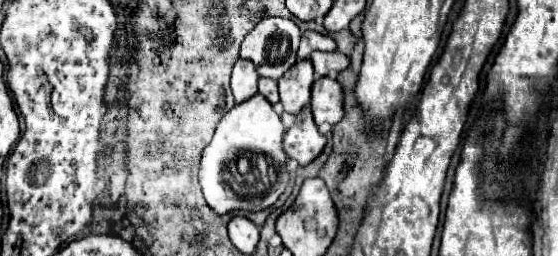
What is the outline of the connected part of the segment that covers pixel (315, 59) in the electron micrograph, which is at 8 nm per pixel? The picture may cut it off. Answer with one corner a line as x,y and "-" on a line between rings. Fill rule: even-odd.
314,51
310,59
312,59
312,63
314,63
314,71
316,71
318,77
336,75
336,73
340,73
342,69
346,69
348,63
350,63
350,57
348,57
348,55
342,55
340,51
330,51
330,53

